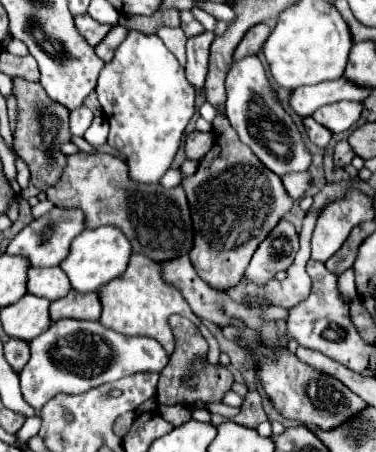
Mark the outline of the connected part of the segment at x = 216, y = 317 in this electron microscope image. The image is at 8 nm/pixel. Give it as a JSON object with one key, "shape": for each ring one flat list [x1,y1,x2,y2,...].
{"shape":[[182,256,182,260,162,262,162,272,164,272,164,280,166,280,166,282,172,282,172,284,178,286,178,290,180,290,182,296,184,296,184,300,190,304,192,312,194,312,198,318,208,320,208,322,212,322,212,324,216,324,216,326,220,326,220,328,230,326,230,324,234,324,234,322,242,322,242,324,248,324,252,330,256,330,258,324,262,324,262,320,268,320,268,318,272,318,272,320,284,320,284,322,287,320,287,310,280,308,280,306,272,306,272,308,268,308,268,310,262,310,260,320,258,320,258,314,256,314,256,312,252,312,250,308,234,302,224,290,218,290,218,288,210,286,208,282,204,282,204,280,196,274,196,270,194,270,194,266,192,266,192,262,190,262,188,256]]}

